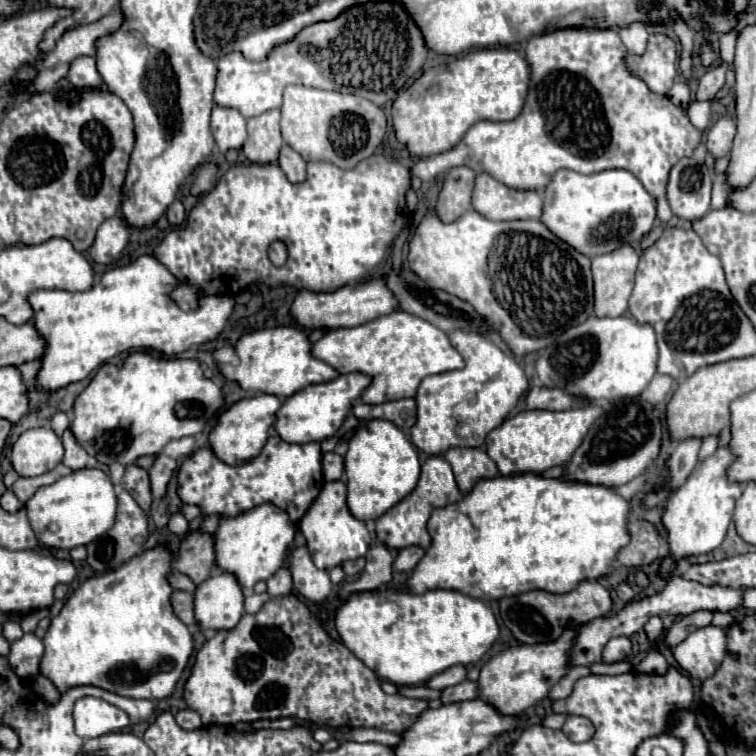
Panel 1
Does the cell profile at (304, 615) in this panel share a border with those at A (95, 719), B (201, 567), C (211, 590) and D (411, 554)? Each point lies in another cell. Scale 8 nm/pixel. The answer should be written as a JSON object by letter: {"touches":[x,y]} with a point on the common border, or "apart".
{"A":"apart","B":"apart","C":{"touches":[230,628]},"D":"apart"}

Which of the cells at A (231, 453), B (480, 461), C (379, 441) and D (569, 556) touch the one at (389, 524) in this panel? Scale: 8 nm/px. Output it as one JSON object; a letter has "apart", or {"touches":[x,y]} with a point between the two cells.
{"A":"apart","B":{"touches":[452,474]},"C":{"touches":[405,496]},"D":{"touches":[431,514]}}

